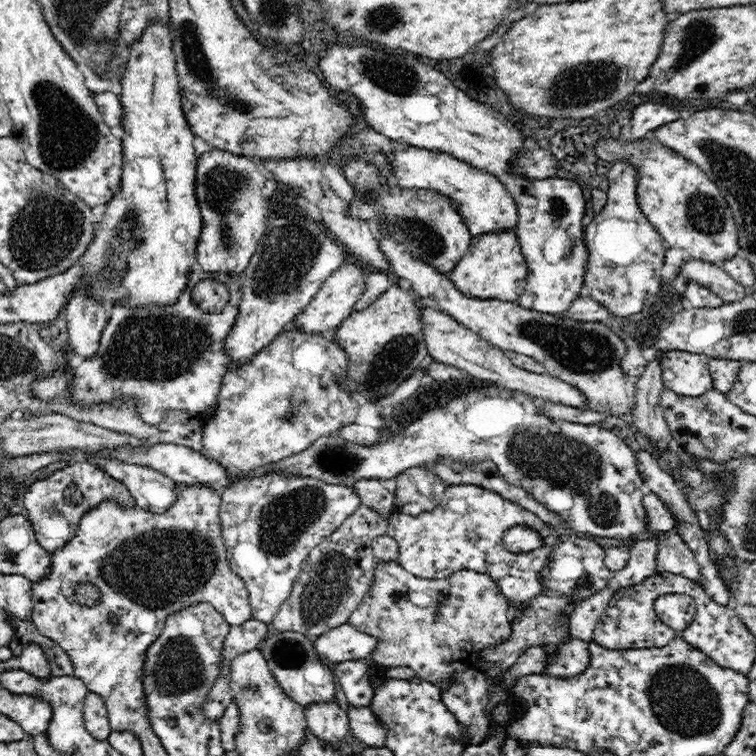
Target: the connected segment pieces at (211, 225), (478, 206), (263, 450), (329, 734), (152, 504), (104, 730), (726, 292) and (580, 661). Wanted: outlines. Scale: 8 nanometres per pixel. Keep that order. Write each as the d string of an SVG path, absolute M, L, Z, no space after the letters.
M218 148L197 158L195 192L201 208L202 228L197 242L197 265L208 275L230 275L240 281L260 239L266 232L269 198L262 196L266 176L258 172L252 158Z
M410 145L406 149L393 149L386 154L392 166L392 174L398 179L400 188L422 188L426 190L435 190L449 196L453 200L453 204L458 206L457 211L464 216L466 226L472 235L486 235L489 232L500 232L514 230L518 222L518 207L513 196L506 190L505 184L498 180L498 177L491 175L486 171L480 171L478 168L448 155L442 151L431 151L421 149Z
M290 324L249 363L225 372L214 416L203 430L201 453L217 460L234 481L246 477L254 468L274 464L310 448L320 437L336 436L342 426L355 423L358 416L358 402L342 387L342 383L338 383L346 376L346 370L346 353L334 342L333 332L308 335Z
M315 701L304 708L307 728L322 742L340 748L342 738L349 734L349 716L338 701Z
M98 455L88 457L86 460L90 464L97 464L98 468L105 469L114 480L122 482L142 510L162 514L168 512L170 506L178 500L182 487L154 469Z
M88 691L83 704L83 719L86 730L95 739L106 741L112 732L107 716L106 703L100 694Z
M691 258L684 266L682 274L686 283L700 284L702 287L715 292L723 302L732 303L742 300L749 289L714 263Z
M571 637L567 642L547 647L550 660L542 673L554 677L570 679L587 670L590 664L589 643Z

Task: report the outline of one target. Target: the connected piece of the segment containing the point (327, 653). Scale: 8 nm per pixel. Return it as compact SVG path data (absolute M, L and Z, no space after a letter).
M348 623L330 629L313 639L318 656L330 665L365 659L378 646L377 638Z

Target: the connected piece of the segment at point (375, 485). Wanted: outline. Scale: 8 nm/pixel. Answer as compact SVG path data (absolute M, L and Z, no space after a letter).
M361 479L353 485L361 505L389 517L394 511L395 495L388 492L380 479Z

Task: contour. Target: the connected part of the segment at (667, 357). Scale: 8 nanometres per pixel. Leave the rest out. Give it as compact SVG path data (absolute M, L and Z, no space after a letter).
M680 350L662 351L659 363L665 388L682 396L700 396L709 391L713 388L710 359L705 354Z

